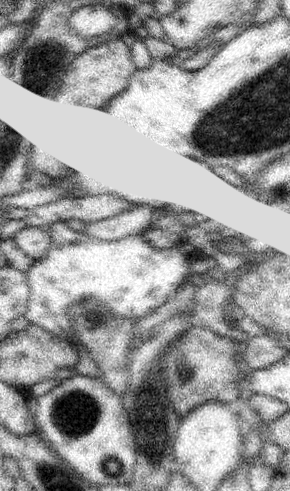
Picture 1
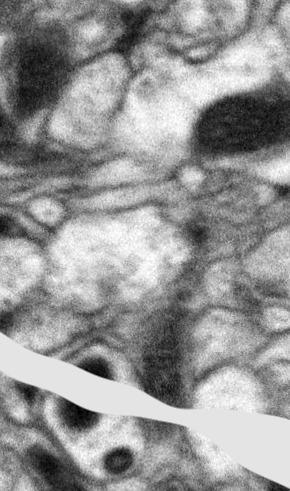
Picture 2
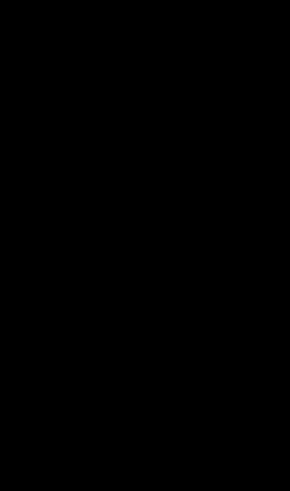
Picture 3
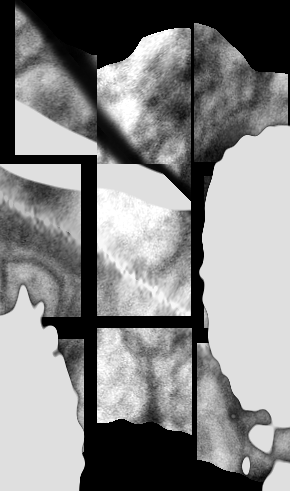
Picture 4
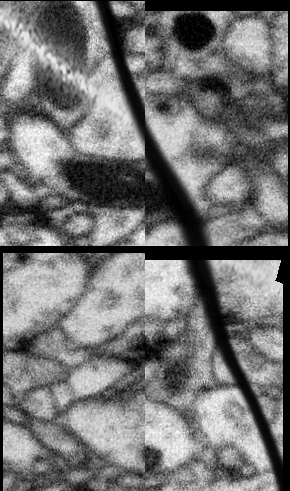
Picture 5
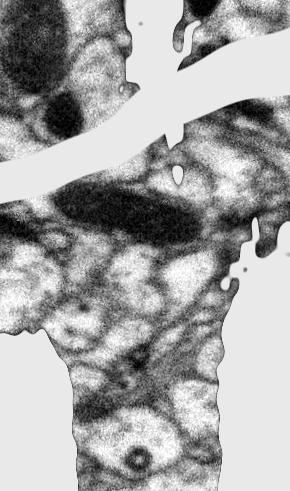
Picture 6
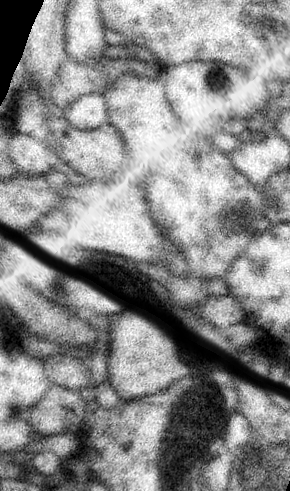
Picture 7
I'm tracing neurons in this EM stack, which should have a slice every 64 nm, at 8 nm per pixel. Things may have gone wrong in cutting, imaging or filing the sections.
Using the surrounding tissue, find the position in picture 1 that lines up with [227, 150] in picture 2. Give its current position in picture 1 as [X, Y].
[229, 149]

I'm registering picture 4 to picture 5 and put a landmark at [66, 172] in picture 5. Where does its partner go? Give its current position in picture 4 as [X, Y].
[214, 152]

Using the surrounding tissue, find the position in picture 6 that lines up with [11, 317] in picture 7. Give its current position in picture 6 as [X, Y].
[256, 126]

